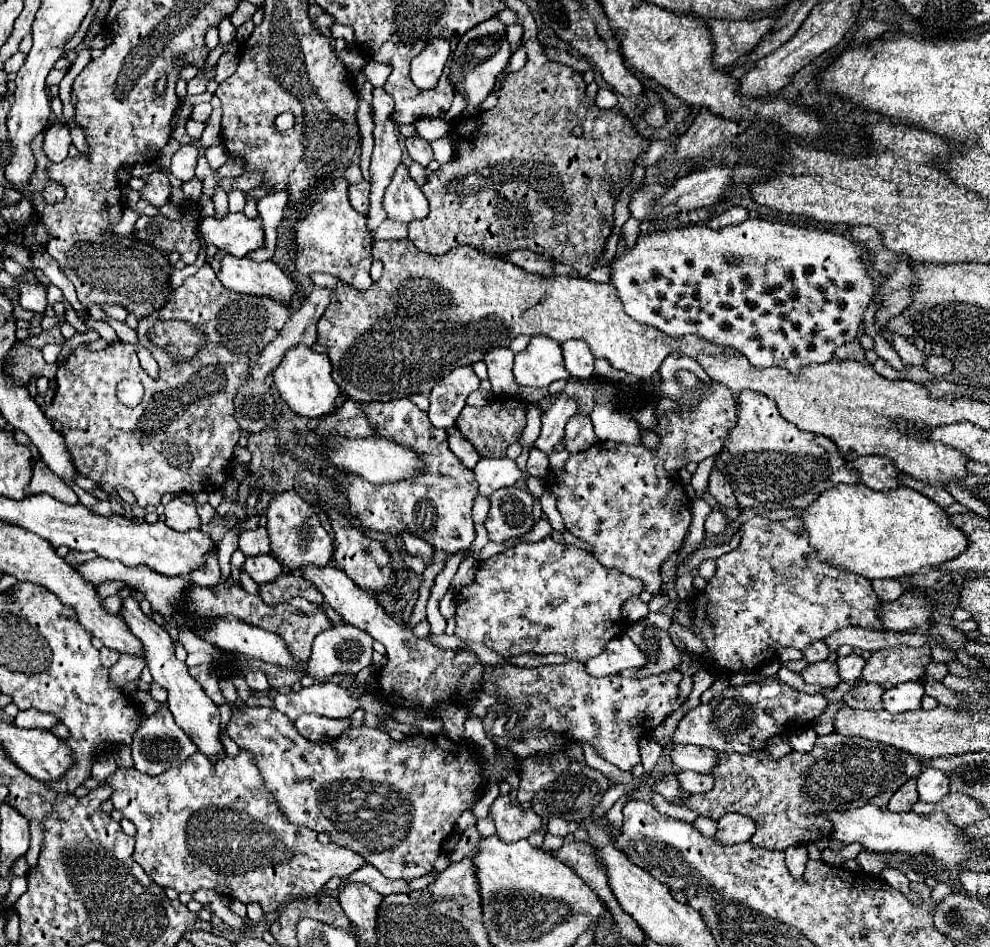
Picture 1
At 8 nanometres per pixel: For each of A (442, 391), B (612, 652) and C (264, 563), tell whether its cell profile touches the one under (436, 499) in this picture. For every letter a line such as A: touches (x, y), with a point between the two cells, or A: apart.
A: touches (432, 424)
B: apart
C: apart

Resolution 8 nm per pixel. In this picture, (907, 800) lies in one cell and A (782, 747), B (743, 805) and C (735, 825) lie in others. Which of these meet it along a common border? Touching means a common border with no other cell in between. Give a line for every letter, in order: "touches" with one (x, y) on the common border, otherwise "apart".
A: apart
B: touches (898, 789)
C: apart

